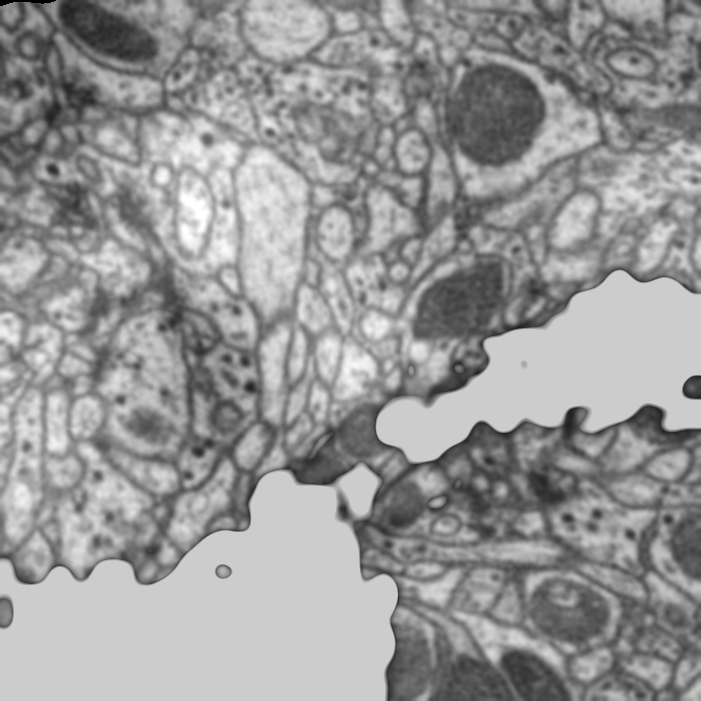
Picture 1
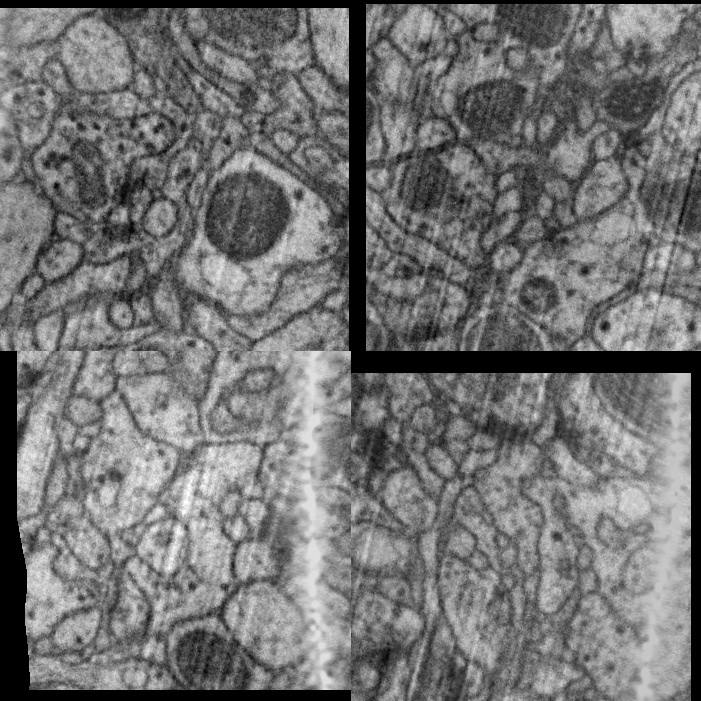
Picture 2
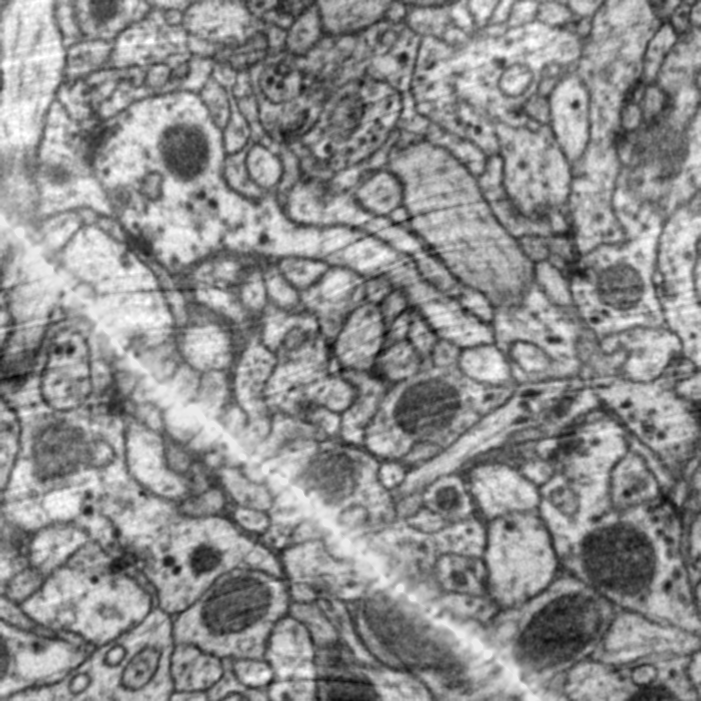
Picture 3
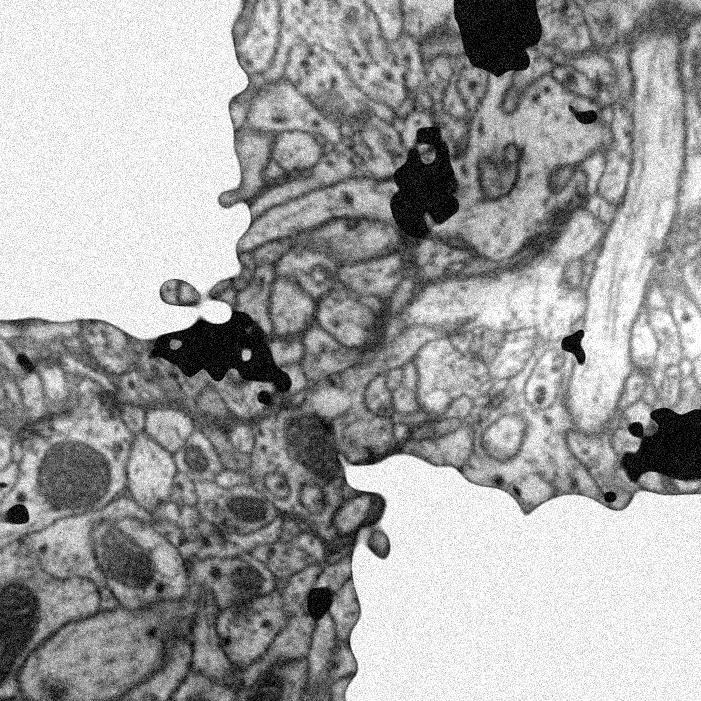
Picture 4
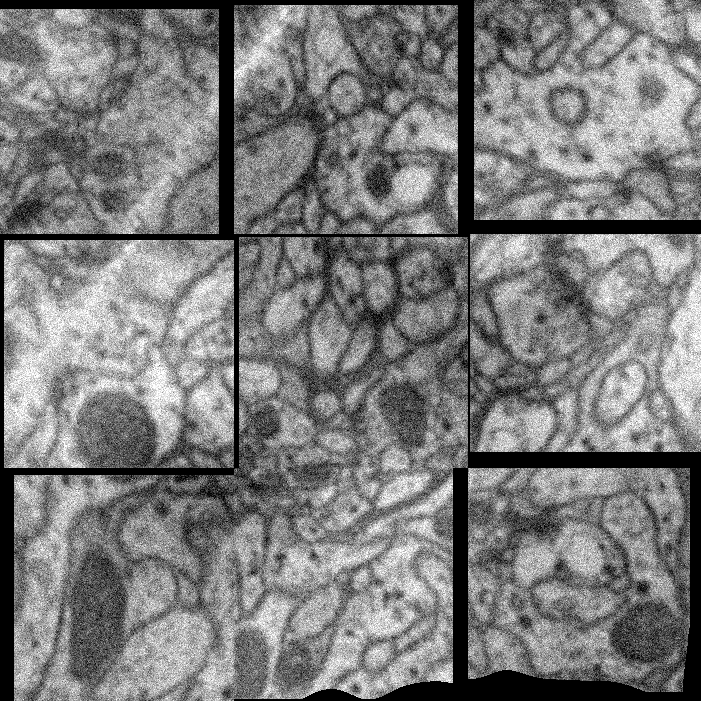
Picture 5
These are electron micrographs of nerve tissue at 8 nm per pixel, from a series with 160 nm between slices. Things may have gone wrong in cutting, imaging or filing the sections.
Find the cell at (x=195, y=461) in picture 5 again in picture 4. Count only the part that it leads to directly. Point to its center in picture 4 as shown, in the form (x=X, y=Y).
(x=185, y=516)

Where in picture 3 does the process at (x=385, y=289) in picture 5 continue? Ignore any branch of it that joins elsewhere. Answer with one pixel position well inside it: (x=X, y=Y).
(x=359, y=338)

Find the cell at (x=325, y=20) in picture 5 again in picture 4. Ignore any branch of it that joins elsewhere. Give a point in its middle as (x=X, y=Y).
(x=280, y=108)

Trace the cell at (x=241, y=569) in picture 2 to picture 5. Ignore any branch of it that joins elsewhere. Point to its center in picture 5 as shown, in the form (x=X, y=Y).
(x=250, y=380)

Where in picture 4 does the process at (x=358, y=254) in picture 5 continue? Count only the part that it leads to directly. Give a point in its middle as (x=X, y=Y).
(x=313, y=270)

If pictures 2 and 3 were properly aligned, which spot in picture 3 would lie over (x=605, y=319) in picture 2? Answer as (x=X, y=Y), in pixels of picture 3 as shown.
(x=136, y=590)

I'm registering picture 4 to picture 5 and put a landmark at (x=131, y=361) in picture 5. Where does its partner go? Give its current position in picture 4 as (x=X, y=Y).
(x=80, y=421)

